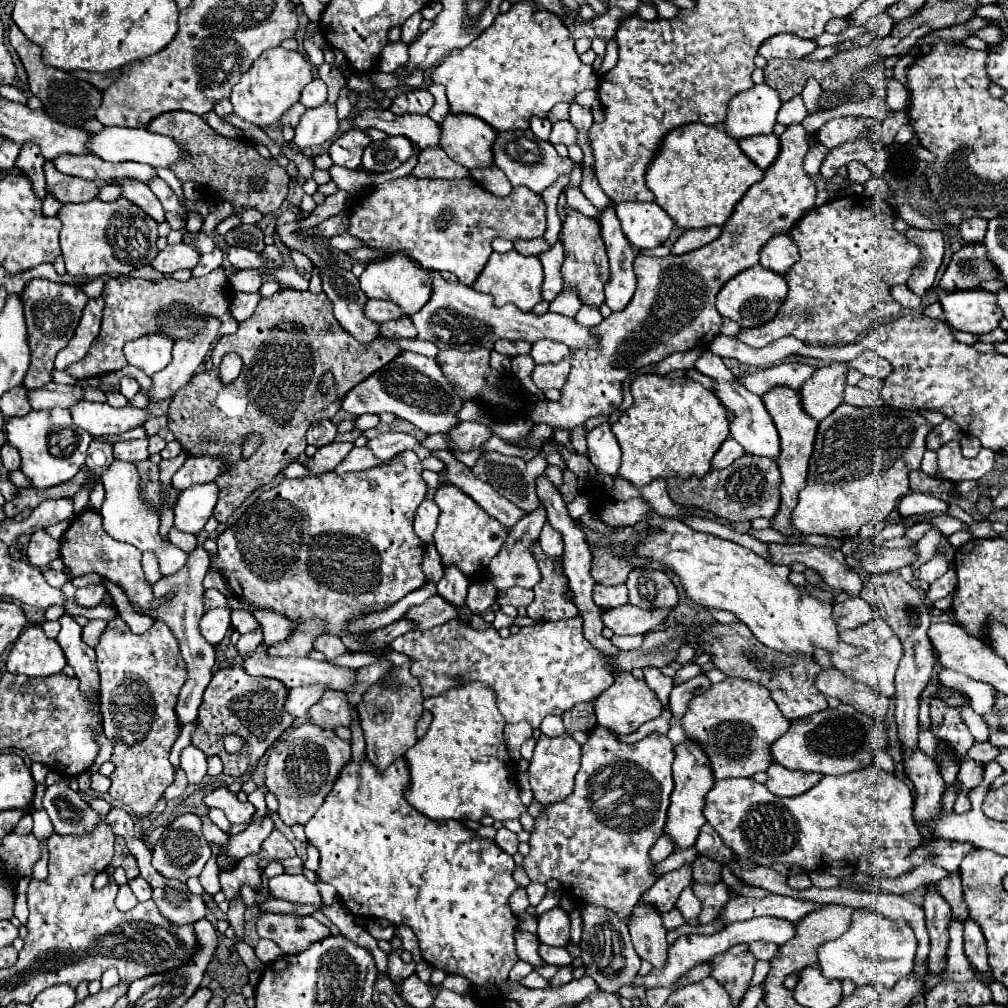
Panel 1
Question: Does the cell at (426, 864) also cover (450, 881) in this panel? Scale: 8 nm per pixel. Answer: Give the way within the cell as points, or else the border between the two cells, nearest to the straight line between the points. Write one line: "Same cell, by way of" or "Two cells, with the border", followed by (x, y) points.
Same cell, by way of (435, 877)

